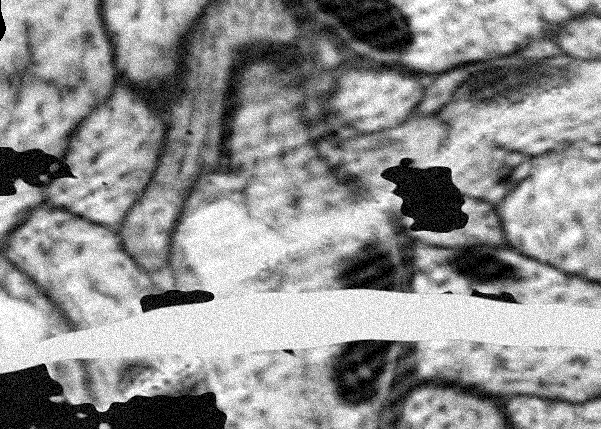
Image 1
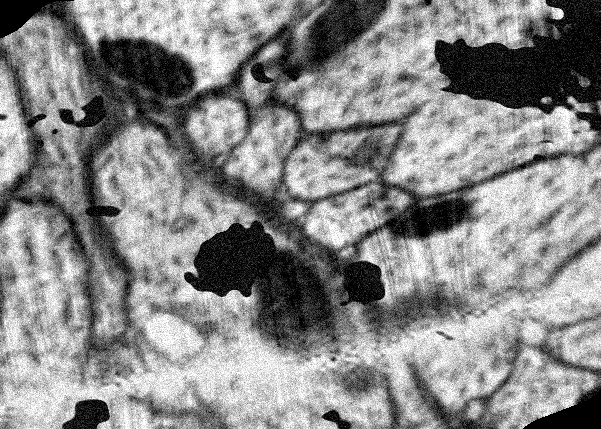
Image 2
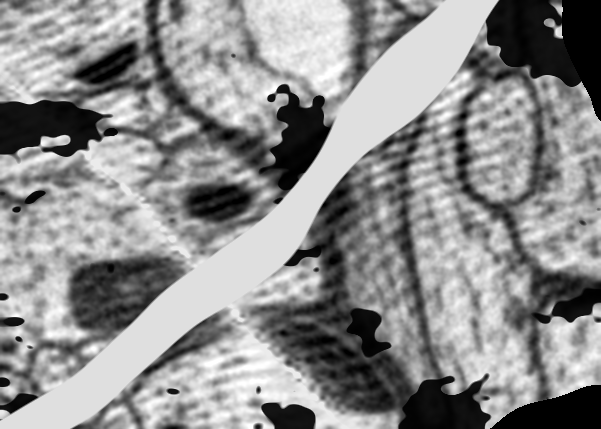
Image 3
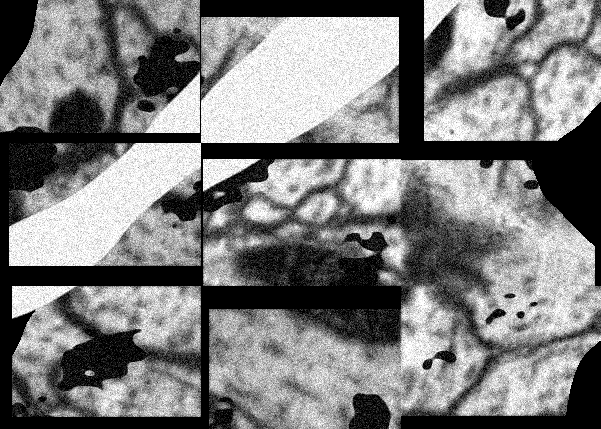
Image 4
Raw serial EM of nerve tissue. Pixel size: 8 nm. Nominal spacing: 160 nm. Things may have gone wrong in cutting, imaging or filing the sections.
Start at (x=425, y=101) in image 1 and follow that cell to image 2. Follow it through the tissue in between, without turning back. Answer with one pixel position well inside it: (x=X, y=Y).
(x=254, y=87)

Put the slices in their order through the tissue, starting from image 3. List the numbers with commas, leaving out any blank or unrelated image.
3, 1, 2, 4

